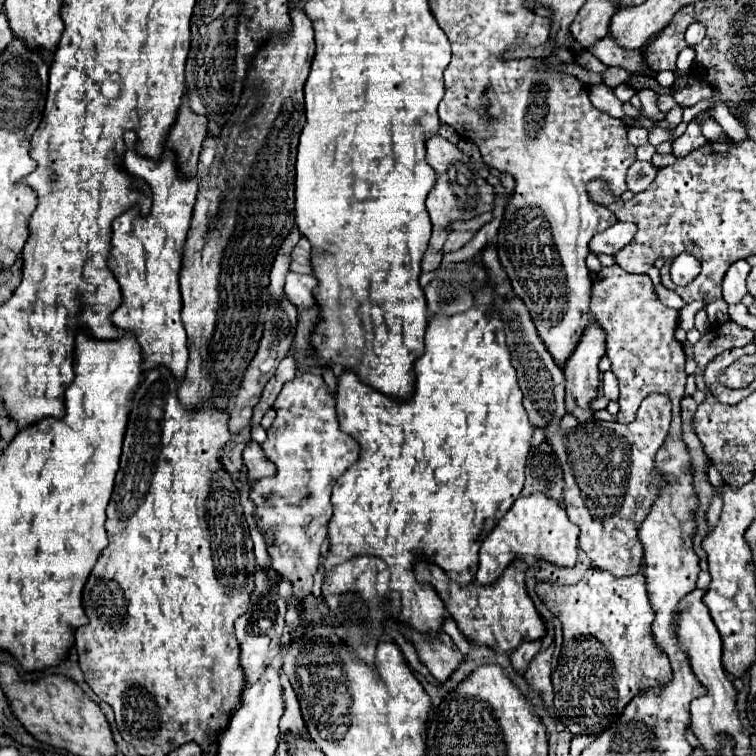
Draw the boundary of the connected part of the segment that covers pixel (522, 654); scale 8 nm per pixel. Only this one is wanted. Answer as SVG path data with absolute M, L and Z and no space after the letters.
M523 643L519 649L515 649L511 653L511 663L513 663L513 669L523 675L527 671L527 665L531 663L531 659L535 657L535 653L539 651L541 643Z

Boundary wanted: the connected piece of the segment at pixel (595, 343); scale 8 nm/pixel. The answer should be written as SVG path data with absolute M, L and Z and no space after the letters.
M591 321L591 325L585 329L583 333L583 339L579 341L577 349L573 351L573 355L567 359L565 367L563 367L563 373L565 373L565 379L567 379L567 393L565 393L565 407L567 407L567 413L575 415L577 421L591 421L593 419L593 409L591 409L591 401L597 397L597 389L601 385L601 373L599 373L599 359L605 355L605 333L603 329Z

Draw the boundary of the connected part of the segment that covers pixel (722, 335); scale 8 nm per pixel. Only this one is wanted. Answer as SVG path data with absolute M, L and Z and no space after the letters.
M733 321L717 325L715 329L709 329L693 347L695 349L693 355L695 355L695 363L697 363L697 371L695 371L697 389L707 393L707 387L705 387L705 381L703 381L703 371L715 355L719 355L719 353L723 353L725 349L731 349L731 347L745 347L751 341L753 341L753 331L743 329Z

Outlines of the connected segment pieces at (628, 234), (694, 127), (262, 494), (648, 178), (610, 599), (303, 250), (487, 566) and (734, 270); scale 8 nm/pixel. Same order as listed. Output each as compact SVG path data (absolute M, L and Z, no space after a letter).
M615 223L591 239L589 252L593 255L615 255L633 239L635 231L637 227L633 223Z
M691 121L691 123L687 125L687 131L673 141L673 155L675 155L675 159L685 157L687 153L699 149L699 147L705 145L705 143L707 143L707 139L703 137L699 123Z
M303 373L297 375L293 381L285 383L273 409L277 411L277 417L273 425L267 429L267 439L261 445L265 449L265 455L269 461L275 463L277 473L273 477L263 477L259 481L249 481L249 499L255 505L255 521L259 531L265 537L267 551L271 557L271 567L283 581L289 581L293 585L291 599L287 599L287 605L297 611L297 615L303 615L303 597L313 593L313 575L317 573L319 559L321 559L321 543L327 537L327 523L333 515L331 507L331 489L335 481L357 461L359 457L359 445L353 441L347 433L339 429L337 413L335 413L335 397L329 395L327 385L321 375Z
M635 161L627 173L627 187L633 193L641 193L645 191L645 187L649 187L655 179L657 170L651 163L645 161Z
M593 567L573 587L539 583L537 595L563 623L563 649L551 677L557 717L573 735L603 733L635 695L671 681L669 659L651 635L653 609L643 573L617 579Z
M301 237L301 241L295 245L295 249L293 249L293 253L291 253L293 263L291 263L289 269L291 269L293 273L311 273L309 255L311 255L311 243L309 243L305 237Z
M533 493L529 497L519 497L507 515L495 525L489 537L481 545L477 583L495 583L507 565L517 557L537 557L555 567L575 567L577 561L577 535L579 529L569 521L565 509L543 493Z
M737 261L729 267L725 279L723 279L723 299L731 303L739 303L745 297L745 279L751 271L751 265L747 261Z

